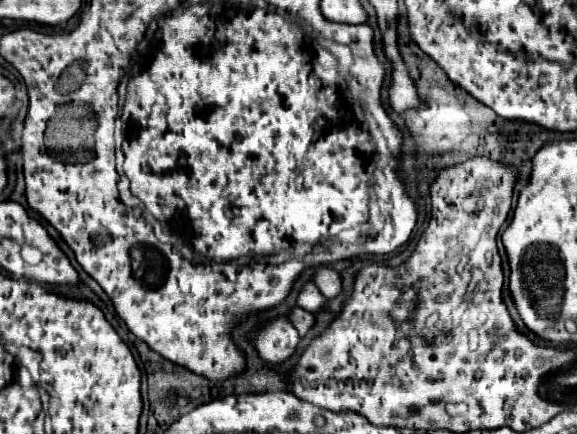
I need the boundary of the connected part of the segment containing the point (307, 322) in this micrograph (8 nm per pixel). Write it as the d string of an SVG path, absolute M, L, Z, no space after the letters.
M294 307L290 313L288 313L288 319L290 319L290 323L298 329L298 333L304 337L306 335L306 331L312 327L312 323L314 323L314 315L312 313L308 313L308 311L304 311L302 307Z

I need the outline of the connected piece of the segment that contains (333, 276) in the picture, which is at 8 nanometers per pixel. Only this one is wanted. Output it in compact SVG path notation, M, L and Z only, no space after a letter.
M320 267L316 273L314 273L314 285L318 285L320 293L326 297L326 299L332 299L336 297L340 291L342 291L342 285L340 285L340 275L330 269L330 267Z

